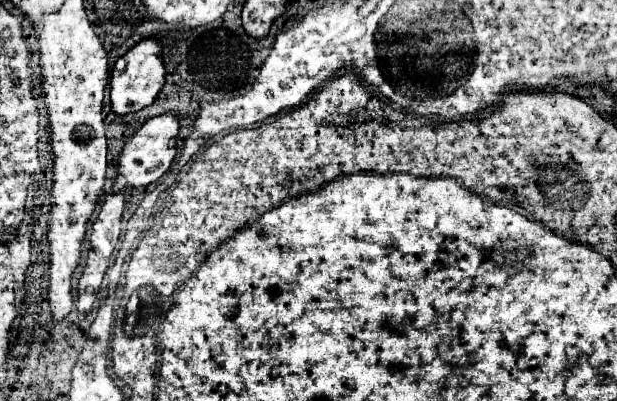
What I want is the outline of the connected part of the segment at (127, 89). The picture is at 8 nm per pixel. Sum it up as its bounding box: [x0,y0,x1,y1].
[110,39,166,115]

